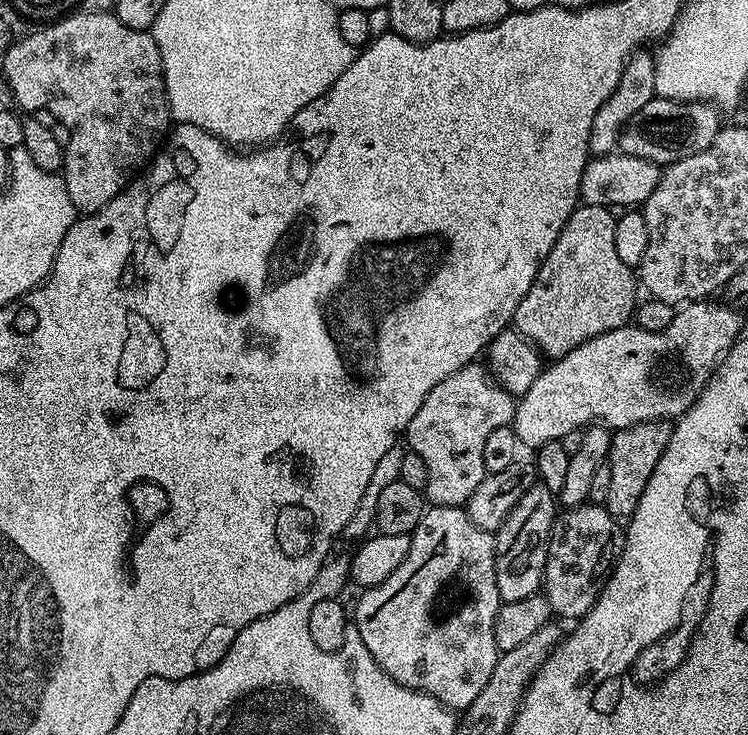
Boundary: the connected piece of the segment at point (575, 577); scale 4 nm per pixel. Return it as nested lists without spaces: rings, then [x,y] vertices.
[[[591,502],[579,504],[577,508],[561,511],[557,515],[548,534],[542,595],[549,609],[561,616],[561,621],[576,622],[589,612],[600,596],[604,583],[612,575],[612,567],[624,549],[625,529],[616,528],[616,524],[607,508]]]

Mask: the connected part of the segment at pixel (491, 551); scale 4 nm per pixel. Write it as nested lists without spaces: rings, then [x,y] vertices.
[[[435,506],[425,511],[424,517],[420,519],[418,526],[410,535],[412,537],[410,554],[402,558],[402,566],[398,566],[398,570],[394,570],[394,574],[390,574],[386,582],[373,588],[365,588],[359,593],[360,601],[356,604],[356,612],[354,608],[354,631],[360,636],[366,650],[370,650],[374,662],[378,662],[378,666],[386,674],[390,674],[390,678],[394,678],[402,686],[414,689],[415,692],[424,692],[427,696],[434,697],[439,704],[443,704],[449,710],[457,710],[456,708],[465,710],[474,702],[474,698],[478,697],[486,682],[489,681],[498,657],[498,649],[494,642],[494,622],[502,601],[498,594],[498,578],[494,578],[496,538],[493,533],[474,526],[474,522],[470,522],[468,513],[463,507],[437,508]]]

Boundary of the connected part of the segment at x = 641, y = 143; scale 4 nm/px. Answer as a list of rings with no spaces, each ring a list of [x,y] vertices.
[[[652,99],[642,110],[627,120],[621,130],[619,151],[634,158],[646,158],[650,162],[667,166],[698,150],[706,150],[722,127],[721,109],[711,102],[702,100],[661,100]]]

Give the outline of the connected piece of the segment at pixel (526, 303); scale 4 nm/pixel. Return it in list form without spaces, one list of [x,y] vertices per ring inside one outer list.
[[[581,203],[577,206],[566,226],[562,226],[562,234],[558,234],[558,242],[546,254],[541,262],[536,280],[530,286],[526,298],[518,302],[518,310],[514,327],[522,333],[525,340],[548,358],[559,358],[570,354],[570,350],[578,350],[582,342],[590,342],[590,338],[598,338],[598,334],[606,334],[610,330],[625,327],[633,319],[638,303],[638,280],[633,269],[618,258],[618,250],[614,250],[614,226],[616,216],[602,206]]]

